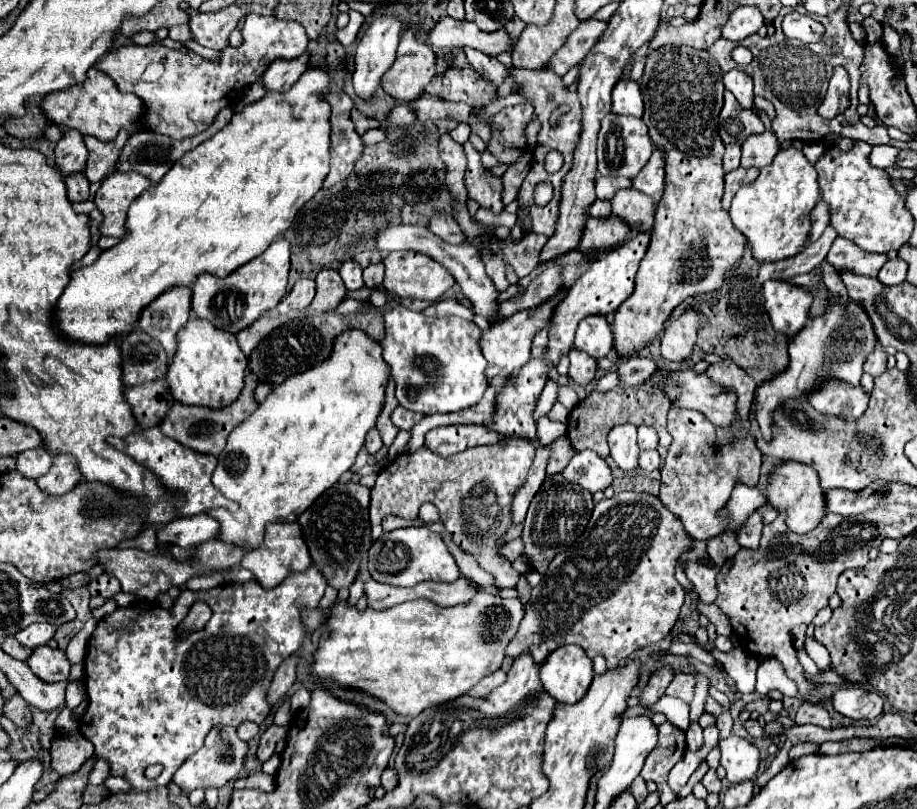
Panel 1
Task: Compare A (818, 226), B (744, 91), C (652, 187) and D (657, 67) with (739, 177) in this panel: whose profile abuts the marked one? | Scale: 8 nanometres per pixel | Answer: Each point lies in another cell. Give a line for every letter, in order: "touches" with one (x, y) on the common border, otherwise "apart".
A: apart
B: apart
C: apart
D: touches (724, 182)

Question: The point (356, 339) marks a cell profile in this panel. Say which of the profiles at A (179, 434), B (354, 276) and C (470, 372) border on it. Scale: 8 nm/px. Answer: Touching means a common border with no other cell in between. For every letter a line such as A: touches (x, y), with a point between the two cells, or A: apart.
A: touches (237, 426)
B: apart
C: touches (384, 360)

